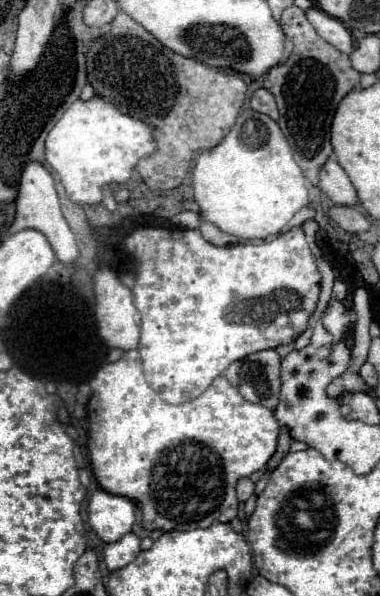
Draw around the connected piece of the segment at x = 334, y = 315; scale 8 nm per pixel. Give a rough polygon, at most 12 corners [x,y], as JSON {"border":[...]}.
{"border":[[332,302],[324,326],[340,340],[356,322],[354,310]]}

